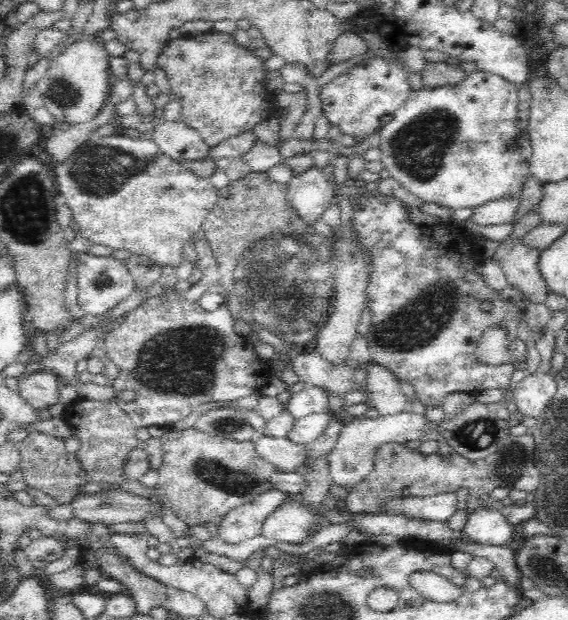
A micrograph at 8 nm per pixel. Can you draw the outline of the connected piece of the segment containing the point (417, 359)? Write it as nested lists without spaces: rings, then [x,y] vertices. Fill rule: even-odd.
[[[379,194],[378,196],[366,197],[356,196],[349,198],[350,204],[352,204],[352,215],[351,215],[351,235],[356,243],[366,247],[369,254],[372,255],[372,265],[369,270],[369,280],[365,291],[366,306],[370,309],[371,320],[368,328],[368,333],[364,336],[367,344],[369,345],[370,363],[383,366],[392,372],[392,374],[399,379],[404,379],[412,385],[417,397],[420,402],[426,406],[426,408],[442,405],[444,395],[447,393],[462,391],[475,397],[486,389],[500,388],[504,389],[508,387],[516,362],[524,362],[526,355],[528,355],[528,343],[522,339],[520,335],[520,323],[524,319],[524,315],[528,313],[528,307],[530,307],[530,298],[524,296],[524,292],[519,292],[518,296],[514,299],[504,299],[500,290],[492,289],[488,285],[488,281],[484,279],[482,275],[482,265],[486,261],[483,255],[480,253],[478,246],[472,241],[472,237],[467,233],[466,229],[458,225],[458,223],[450,222],[447,224],[435,223],[432,225],[420,225],[420,223],[414,223],[408,219],[407,206],[400,197],[388,197],[386,195]],[[484,299],[491,299],[495,304],[492,310],[482,311],[480,308],[481,301]],[[491,323],[498,323],[504,326],[508,326],[510,330],[510,340],[512,340],[512,348],[514,348],[514,356],[516,361],[503,363],[502,365],[482,365],[473,354],[473,349],[476,347],[477,339],[480,337],[482,330]]]

